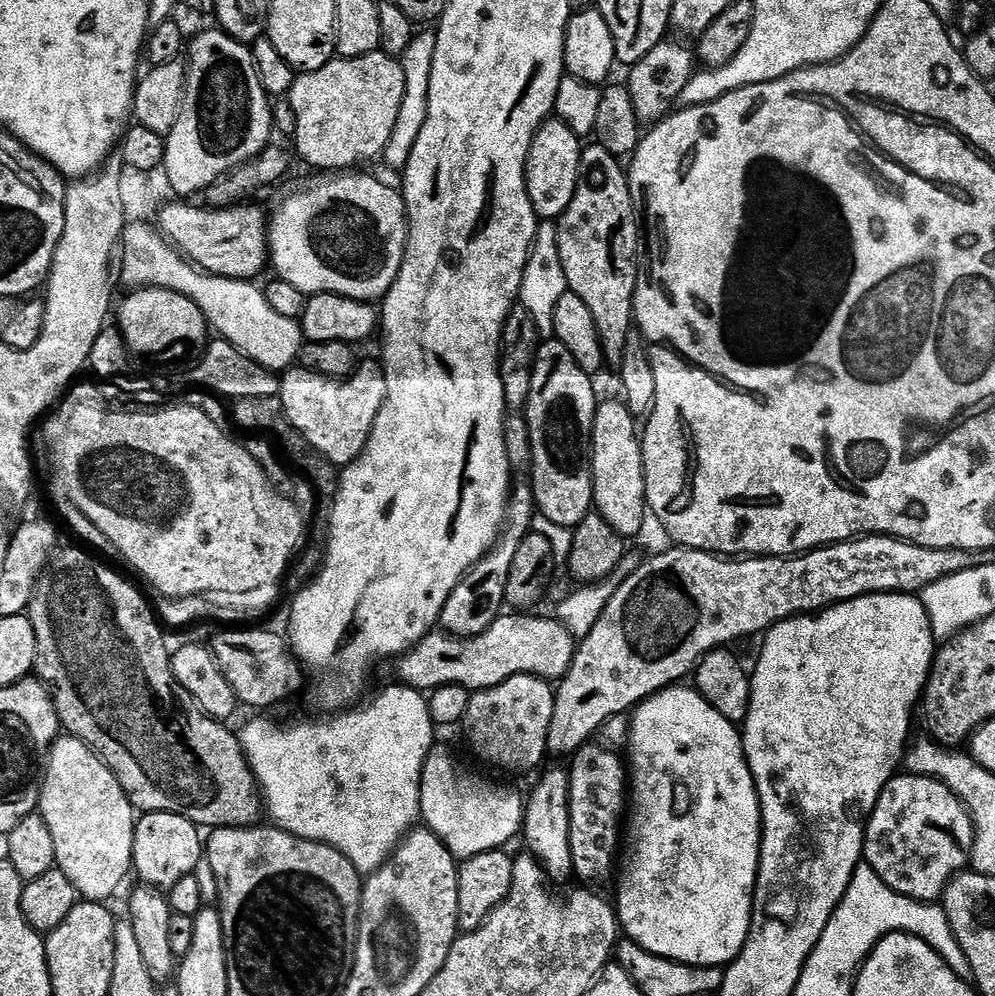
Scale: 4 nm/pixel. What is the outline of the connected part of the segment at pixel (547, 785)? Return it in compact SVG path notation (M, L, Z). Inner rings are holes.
M545 767L539 773L540 781L532 788L524 810L523 839L528 839L527 851L544 866L553 881L564 880L573 875L572 855L570 854L570 780L567 767Z

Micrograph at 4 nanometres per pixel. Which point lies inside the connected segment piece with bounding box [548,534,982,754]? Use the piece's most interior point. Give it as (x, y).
(669, 613)

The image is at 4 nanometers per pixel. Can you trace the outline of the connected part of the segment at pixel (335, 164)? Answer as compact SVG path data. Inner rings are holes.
M377 50L358 58L334 58L322 70L302 72L295 77L286 95L297 118L294 135L294 152L312 168L324 170L352 170L355 164L364 164L383 153L390 134L394 134L394 122L398 122L398 110L402 110L402 98L406 94L406 74L399 59Z

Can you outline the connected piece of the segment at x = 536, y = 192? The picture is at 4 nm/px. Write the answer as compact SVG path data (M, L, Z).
M545 120L534 134L528 161L524 164L524 177L532 208L541 221L559 221L560 216L570 206L574 190L578 186L581 151L581 137L576 136L574 130L570 130L570 126L566 126L566 122L561 120Z

